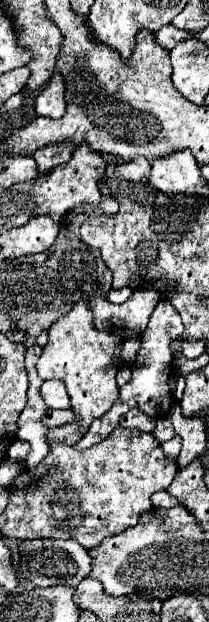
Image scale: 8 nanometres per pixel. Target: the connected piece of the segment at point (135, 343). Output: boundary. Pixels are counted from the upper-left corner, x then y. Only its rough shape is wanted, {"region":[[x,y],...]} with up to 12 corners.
{"region":[[128,339],[122,347],[122,361],[134,361],[140,339]]}

